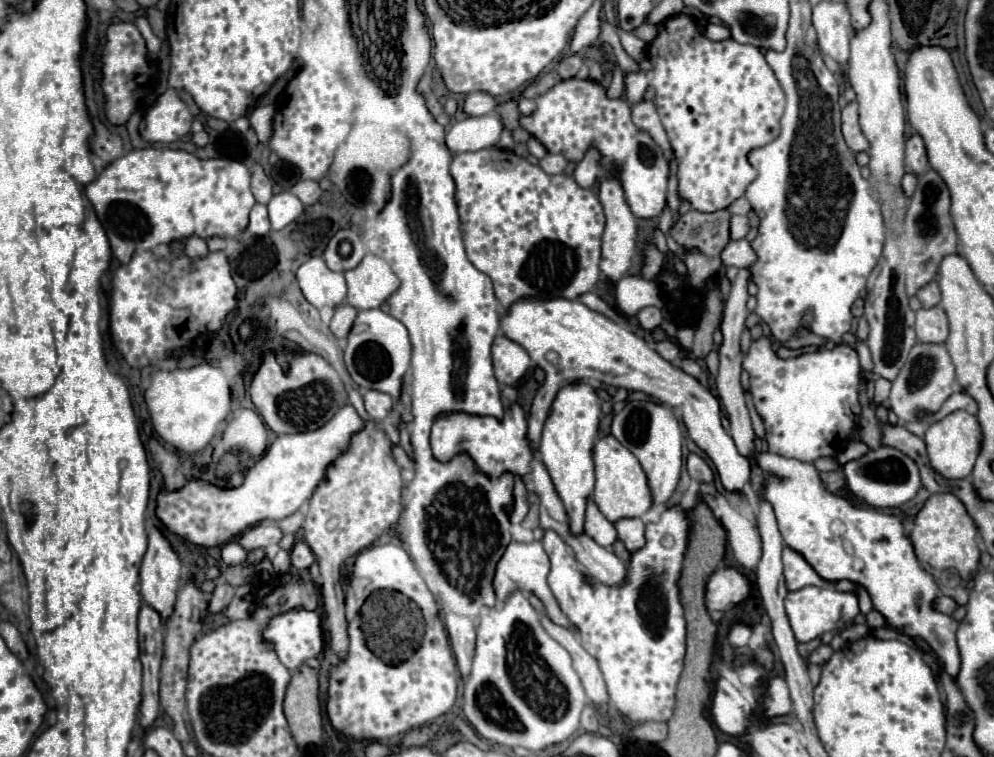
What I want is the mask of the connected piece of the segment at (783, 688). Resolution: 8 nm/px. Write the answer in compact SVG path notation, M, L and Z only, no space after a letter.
M773 677L763 697L763 715L769 719L777 715L787 715L789 711L791 711L791 699L789 699L787 683L781 677Z

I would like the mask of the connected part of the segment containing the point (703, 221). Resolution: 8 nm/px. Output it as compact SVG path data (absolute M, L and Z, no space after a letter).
M691 209L673 223L669 235L685 249L701 251L703 255L717 259L731 241L729 221L731 213L727 209L715 213L699 213Z

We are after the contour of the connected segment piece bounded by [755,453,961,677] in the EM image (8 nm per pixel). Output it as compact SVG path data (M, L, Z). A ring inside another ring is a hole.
M757 453L755 459L759 461L759 467L769 473L767 501L771 501L775 509L785 545L803 553L809 565L823 579L849 579L863 585L873 599L873 607L885 615L887 623L897 629L907 627L909 637L925 639L929 647L937 651L945 671L951 677L957 677L961 659L955 643L955 631L959 623L933 609L937 585L933 577L921 569L913 553L913 545L903 533L901 519L881 511L853 507L843 497L829 493L813 463L787 459L775 453Z

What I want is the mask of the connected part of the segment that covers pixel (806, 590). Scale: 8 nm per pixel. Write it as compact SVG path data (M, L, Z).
M807 585L799 591L789 591L785 597L785 611L799 643L807 643L811 639L821 637L827 631L841 631L853 623L859 615L859 599L855 591L837 591L833 587L815 587Z

